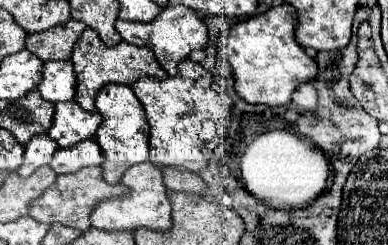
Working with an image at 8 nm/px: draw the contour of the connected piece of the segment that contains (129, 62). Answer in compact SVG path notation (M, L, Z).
M86 28L82 32L82 36L76 40L74 50L72 50L72 64L74 64L74 74L76 74L76 96L74 100L86 110L86 112L96 112L94 108L94 98L96 92L108 84L108 82L116 82L116 84L134 84L138 78L142 76L154 76L154 78L166 78L166 72L160 68L160 64L154 58L154 52L150 52L150 48L146 46L134 46L134 44L126 44L120 42L116 46L106 46L98 34L92 28Z

